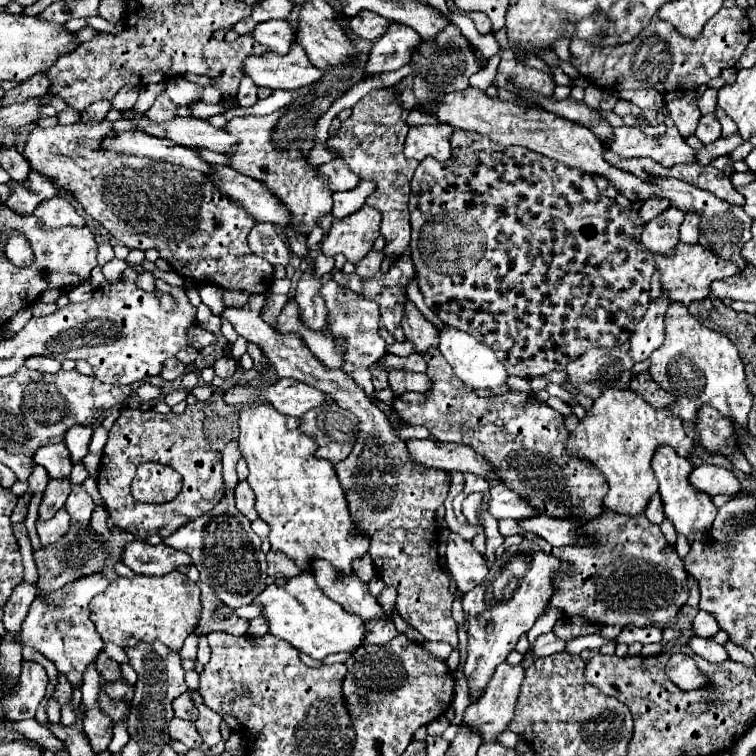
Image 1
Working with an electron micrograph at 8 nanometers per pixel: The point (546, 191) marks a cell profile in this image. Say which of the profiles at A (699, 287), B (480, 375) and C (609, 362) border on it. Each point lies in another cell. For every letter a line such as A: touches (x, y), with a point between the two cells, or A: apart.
A: touches (653, 261)
B: touches (482, 343)
C: touches (591, 348)

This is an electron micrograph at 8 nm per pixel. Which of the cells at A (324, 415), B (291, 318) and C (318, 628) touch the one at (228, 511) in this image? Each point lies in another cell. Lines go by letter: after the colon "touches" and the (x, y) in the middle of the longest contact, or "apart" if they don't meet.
A: apart
B: apart
C: touches (258, 592)

